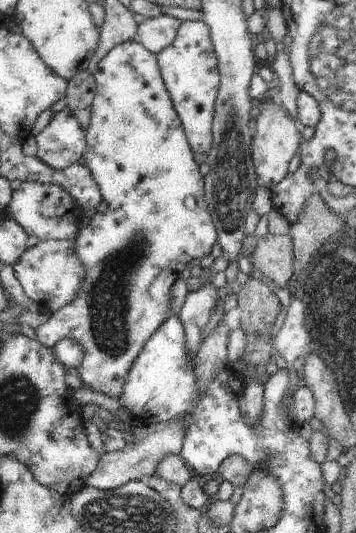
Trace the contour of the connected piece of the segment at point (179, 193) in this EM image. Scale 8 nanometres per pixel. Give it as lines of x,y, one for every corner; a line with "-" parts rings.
126,41
126,43
120,43
98,63
93,79
96,83
96,96
92,101
90,123
88,123
88,128
85,130
87,149
82,157
84,158
84,166
90,171
94,182
100,189
103,201
108,204
108,210
106,213
98,214
96,218
92,218
84,229
79,230
75,238
76,255
78,255
78,259
84,265
82,291
78,293
78,297
70,305
58,309
44,325
40,325
35,330
37,341
40,344
44,344
46,348
53,349
54,345
60,342
60,339
72,339
72,341
80,343
80,347
82,347
82,363
80,363
80,367
77,369
78,377
82,379
86,387
91,388
94,392
108,395
108,397
113,399
119,399
124,379
126,379
134,359
140,355
144,343
158,331
158,327
161,327
166,317
168,317
168,311
172,309
170,305
170,301
172,301
170,295
172,285
179,279
181,272
190,263
196,263
202,257
211,253
214,243
217,242
217,232
212,222
211,213
207,209
203,177
200,174
199,166
194,161
193,152
186,140
180,119
178,119
178,115
174,111
174,105
172,105
168,91
164,86
156,55
147,51
138,42

